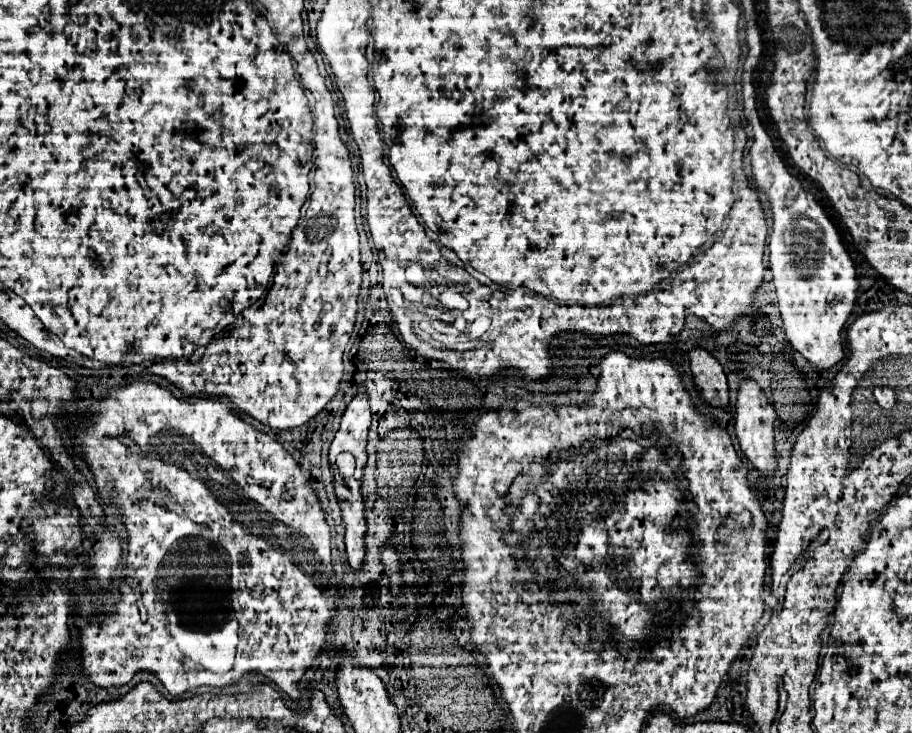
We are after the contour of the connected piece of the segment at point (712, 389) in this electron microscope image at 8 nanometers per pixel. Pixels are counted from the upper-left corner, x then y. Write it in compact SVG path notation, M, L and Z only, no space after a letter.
M704 348L690 350L690 368L694 374L696 386L702 390L702 396L712 406L728 404L728 382L722 370L722 364Z

